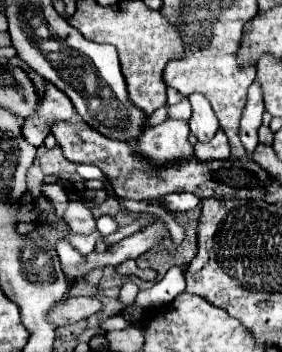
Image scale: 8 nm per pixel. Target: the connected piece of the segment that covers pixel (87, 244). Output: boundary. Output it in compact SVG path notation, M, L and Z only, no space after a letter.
M94 231L90 235L72 235L68 241L72 243L72 247L76 247L82 255L88 255L96 249L96 241L100 239L100 233Z

